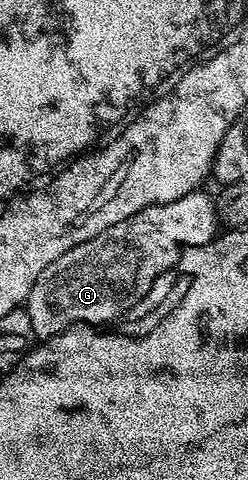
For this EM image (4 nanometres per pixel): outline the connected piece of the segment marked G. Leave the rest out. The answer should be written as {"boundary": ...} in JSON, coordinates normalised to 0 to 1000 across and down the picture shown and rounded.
{"boundary":[[[798,394],[762,408],[730,408],[730,417],[585,433],[488,458],[488,467],[423,475],[423,483],[375,492],[375,500],[343,500],[343,508],[278,517],[262,533],[230,533],[230,542],[214,542],[214,550],[198,550],[198,558],[149,575],[101,631],[117,667],[133,667],[145,706],[210,704],[254,688],[323,675],[460,673],[589,617],[601,600],[617,600],[633,575],[698,558],[698,550],[714,550],[714,542],[766,513],[806,513],[871,494],[867,471],[887,469],[887,458],[867,446],[867,413],[819,402],[815,394]]]}

